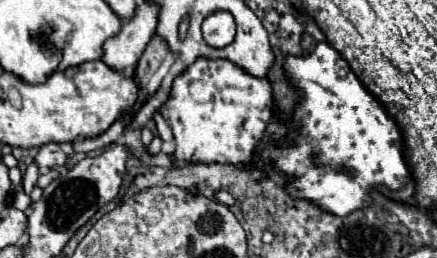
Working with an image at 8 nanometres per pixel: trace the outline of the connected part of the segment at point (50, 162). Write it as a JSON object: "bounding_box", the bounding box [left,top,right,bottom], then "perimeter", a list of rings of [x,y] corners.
{"bounding_box":[36,144,68,168],"perimeter":[[[44,144],[36,156],[36,164],[40,168],[56,168],[68,164],[68,156],[62,152],[60,144]]]}

